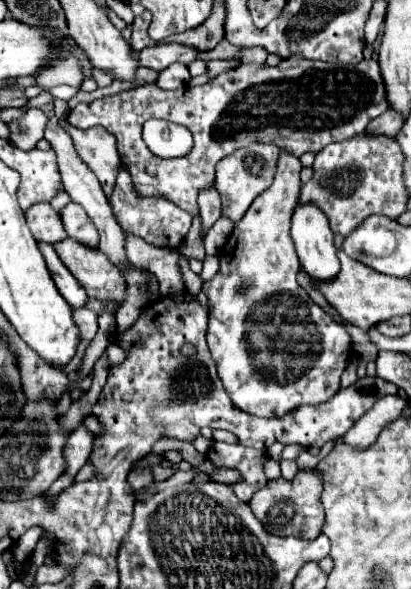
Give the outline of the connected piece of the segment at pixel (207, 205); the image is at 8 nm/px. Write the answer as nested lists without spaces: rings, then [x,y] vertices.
[[[215,188],[199,192],[199,216],[201,216],[201,226],[203,226],[203,236],[207,230],[219,220],[221,216],[221,200]]]

